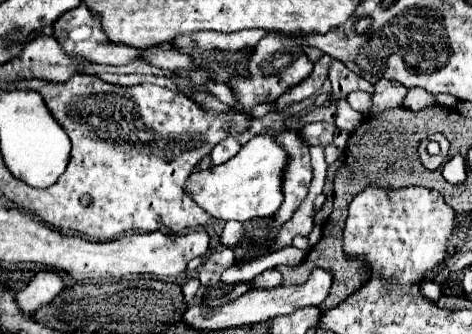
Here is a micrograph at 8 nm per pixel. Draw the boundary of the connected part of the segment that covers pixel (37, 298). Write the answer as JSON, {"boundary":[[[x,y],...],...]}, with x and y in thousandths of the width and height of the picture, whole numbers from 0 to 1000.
{"boundary":[[[81,817],[72,823],[72,835],[59,847],[55,865],[34,877],[34,913],[51,931],[51,937],[68,937],[76,925],[85,925],[89,913],[106,907],[123,877],[131,871],[131,835],[123,817]]]}

